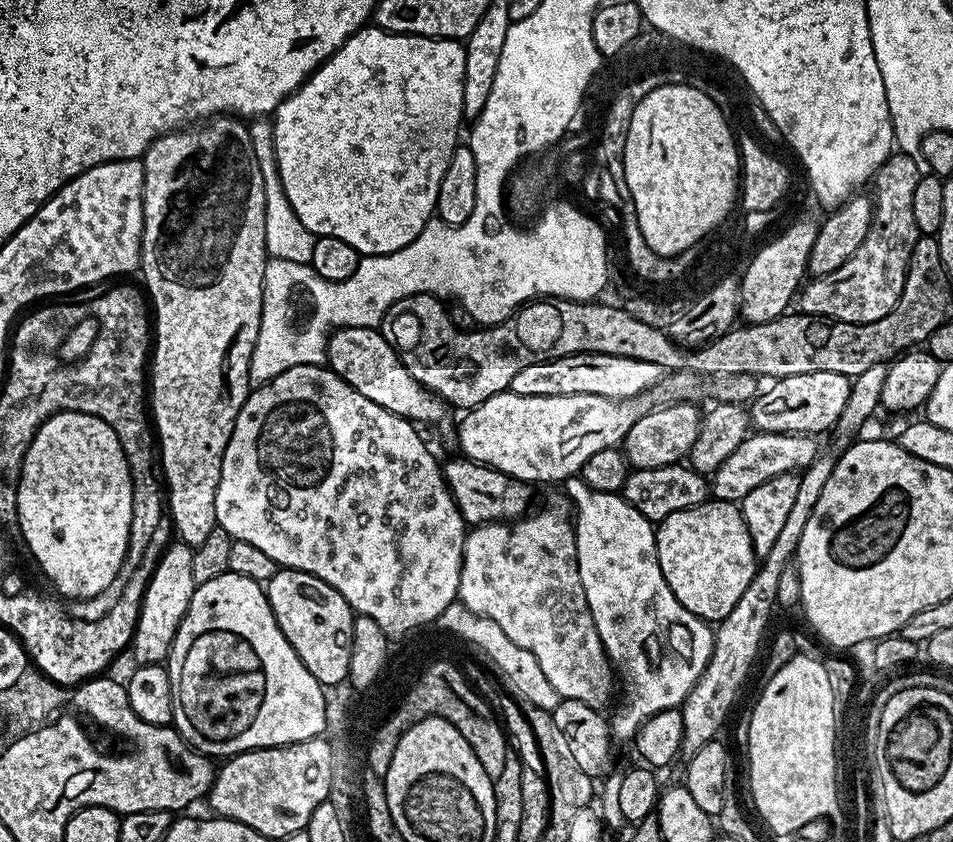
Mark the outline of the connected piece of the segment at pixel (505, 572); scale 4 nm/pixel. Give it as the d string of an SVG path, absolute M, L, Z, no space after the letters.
M559 494L559 496L550 497L549 500L545 502L544 508L538 509L537 512L535 512L535 510L529 511L515 522L475 525L464 537L462 574L460 575L460 594L458 600L467 611L474 613L475 616L485 616L494 622L498 622L498 626L502 626L502 630L506 633L506 638L510 638L510 642L518 642L518 646L530 650L530 654L534 654L534 659L538 661L538 666L542 666L542 674L546 674L550 686L554 686L554 690L558 690L561 700L586 702L586 706L599 708L601 710L607 709L606 706L608 703L610 703L609 705L613 703L614 669L612 663L608 660L606 650L602 646L602 638L598 638L598 626L594 626L594 618L590 614L590 606L586 602L586 590L582 586L582 578L578 574L574 508L566 495Z

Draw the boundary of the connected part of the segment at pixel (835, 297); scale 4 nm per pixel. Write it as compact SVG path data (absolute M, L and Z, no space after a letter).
M903 154L889 156L888 161L876 171L872 221L862 246L858 246L855 254L842 262L838 270L809 279L803 285L798 296L799 311L803 315L865 324L878 322L878 318L886 318L886 314L894 310L904 289L904 281L908 278L910 250L914 250L918 235L914 222L913 195L921 175L922 168L917 157Z

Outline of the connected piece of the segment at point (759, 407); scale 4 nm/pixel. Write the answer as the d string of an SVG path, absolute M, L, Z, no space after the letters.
M814 370L814 374L790 374L790 378L782 378L769 383L768 392L761 391L750 404L750 424L755 431L773 432L774 434L802 434L819 437L820 432L831 433L835 429L843 407L850 399L853 377L846 374L834 374L830 370Z

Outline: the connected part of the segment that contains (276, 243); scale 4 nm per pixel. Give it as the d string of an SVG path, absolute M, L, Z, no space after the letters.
M256 118L248 124L250 142L254 146L254 158L258 158L258 170L262 170L262 182L266 190L266 251L269 257L282 262L298 262L299 264L311 264L314 258L314 242L316 235L306 226L302 226L302 218L294 214L294 206L286 198L282 190L282 178L278 174L278 162L274 150L274 138L272 137L272 120L268 118Z

